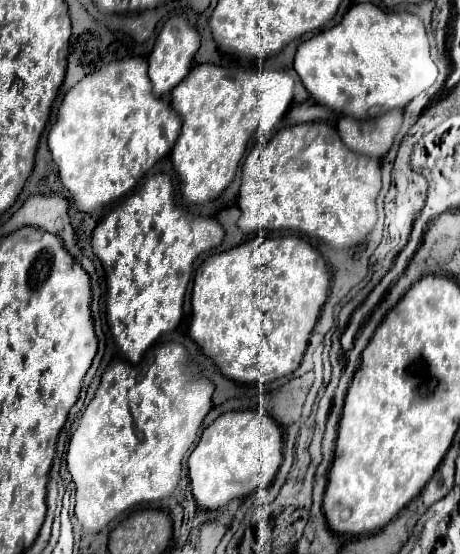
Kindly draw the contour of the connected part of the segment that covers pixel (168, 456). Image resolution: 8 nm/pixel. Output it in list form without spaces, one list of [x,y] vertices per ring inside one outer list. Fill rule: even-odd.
[[[165,343],[153,346],[141,361],[138,365],[119,361],[107,367],[95,397],[85,407],[79,427],[69,441],[67,471],[77,487],[75,515],[79,525],[89,533],[99,533],[111,519],[137,503],[159,501],[171,495],[181,479],[183,457],[195,443],[205,415],[211,411],[213,385],[191,373],[183,345]]]

